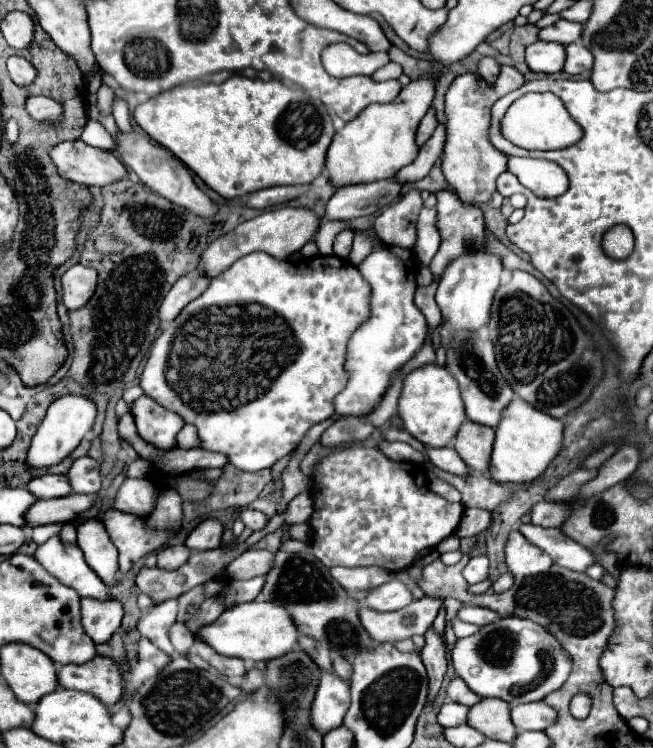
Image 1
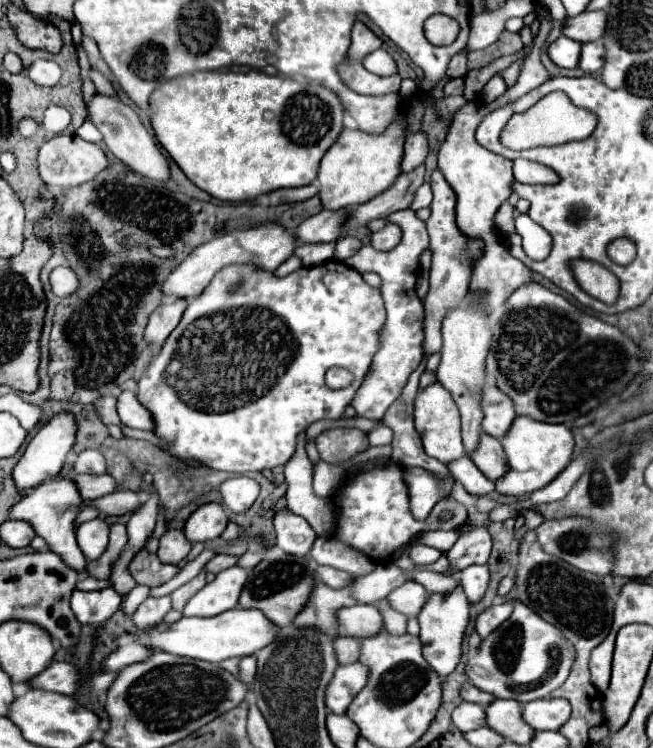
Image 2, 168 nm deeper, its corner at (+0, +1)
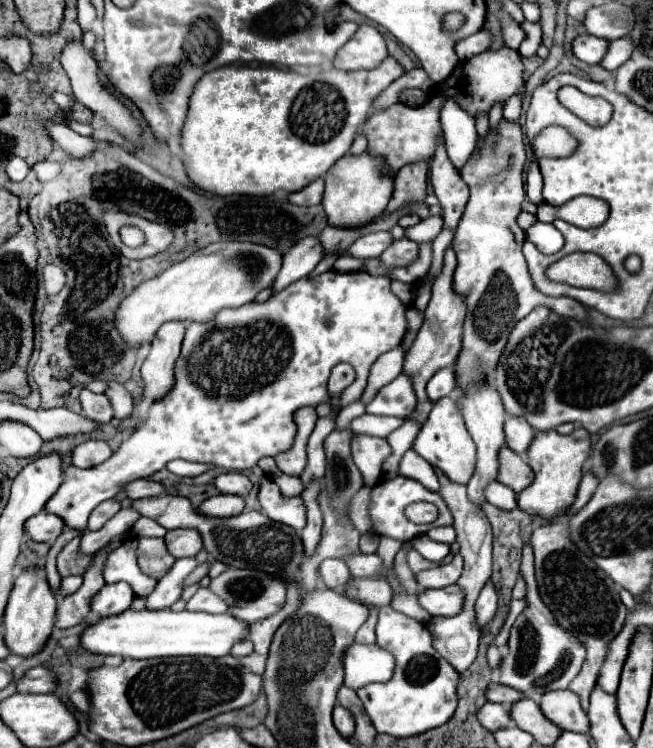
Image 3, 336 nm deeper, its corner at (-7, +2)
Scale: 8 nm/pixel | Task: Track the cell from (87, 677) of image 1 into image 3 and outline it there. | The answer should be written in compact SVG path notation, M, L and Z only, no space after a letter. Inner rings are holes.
M36 666L26 672L26 676L18 682L18 692L30 692L30 694L50 694L58 688L58 676L56 672Z

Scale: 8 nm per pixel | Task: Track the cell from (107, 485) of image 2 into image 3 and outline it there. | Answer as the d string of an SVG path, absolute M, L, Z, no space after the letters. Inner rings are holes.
M136 480L136 482L130 482L128 486L124 486L122 490L126 492L126 496L130 500L164 494L164 486L160 482L154 482L154 480Z

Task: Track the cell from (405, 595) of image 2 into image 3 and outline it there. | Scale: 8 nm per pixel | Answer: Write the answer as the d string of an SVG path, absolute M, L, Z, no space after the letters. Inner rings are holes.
M452 584L440 590L420 590L418 602L432 616L454 616L462 608L464 594L456 584Z

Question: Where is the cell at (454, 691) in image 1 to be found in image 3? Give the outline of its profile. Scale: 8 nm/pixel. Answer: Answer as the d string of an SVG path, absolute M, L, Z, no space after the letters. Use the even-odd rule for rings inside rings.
M488 684L488 690L486 690L486 698L488 702L498 702L498 704L514 704L518 702L522 696L518 690L514 688L508 688L508 686L502 686L502 684Z

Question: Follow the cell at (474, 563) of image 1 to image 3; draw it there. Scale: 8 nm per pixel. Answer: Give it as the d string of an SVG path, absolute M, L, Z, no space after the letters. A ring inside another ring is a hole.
M488 580L484 584L484 590L480 592L478 600L476 600L476 622L478 626L484 626L496 612L496 602L498 602L498 596L496 596L496 588L492 586L492 582Z

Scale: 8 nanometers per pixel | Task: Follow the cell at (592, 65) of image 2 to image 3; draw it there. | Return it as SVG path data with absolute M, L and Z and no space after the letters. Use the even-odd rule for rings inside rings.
M628 36L618 38L618 40L608 44L608 50L606 50L600 66L606 68L606 70L616 70L620 64L624 64L630 58L630 54L632 54L632 42L630 42L630 38Z

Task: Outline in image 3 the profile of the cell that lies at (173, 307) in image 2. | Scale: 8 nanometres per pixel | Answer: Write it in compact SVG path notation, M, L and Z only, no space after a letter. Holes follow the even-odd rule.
M166 322L156 332L152 340L152 350L142 364L142 380L144 380L144 398L158 400L174 384L174 362L180 354L180 344L184 338L186 322Z

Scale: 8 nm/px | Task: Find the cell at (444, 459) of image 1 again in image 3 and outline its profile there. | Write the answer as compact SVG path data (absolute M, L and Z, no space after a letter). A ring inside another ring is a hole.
M490 482L484 490L484 496L490 504L502 508L502 510L512 510L516 508L516 492L510 490L508 486L500 484L500 482Z

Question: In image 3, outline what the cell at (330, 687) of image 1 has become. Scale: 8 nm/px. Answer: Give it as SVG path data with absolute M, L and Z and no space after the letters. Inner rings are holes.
M352 644L344 654L344 672L344 686L352 690L370 682L388 682L394 674L394 656L376 644Z

